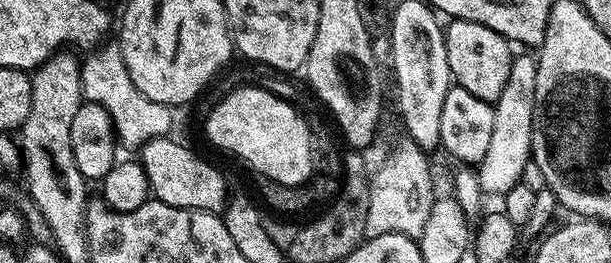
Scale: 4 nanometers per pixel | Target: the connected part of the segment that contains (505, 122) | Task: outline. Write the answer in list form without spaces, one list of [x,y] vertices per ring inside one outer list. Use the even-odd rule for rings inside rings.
[[[516,54],[511,72],[503,92],[493,104],[494,126],[491,127],[490,145],[484,158],[478,162],[477,178],[484,194],[504,195],[511,186],[517,185],[528,168],[532,149],[530,147],[531,127],[534,119],[534,91],[536,58],[530,54]]]

